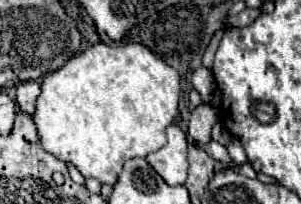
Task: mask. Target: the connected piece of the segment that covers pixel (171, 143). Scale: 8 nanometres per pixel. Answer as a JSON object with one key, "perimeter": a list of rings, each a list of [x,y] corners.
{"perimeter":[[[170,124],[166,128],[168,142],[154,154],[148,154],[148,164],[170,184],[178,186],[184,184],[188,176],[188,145],[186,134],[180,126]]]}

